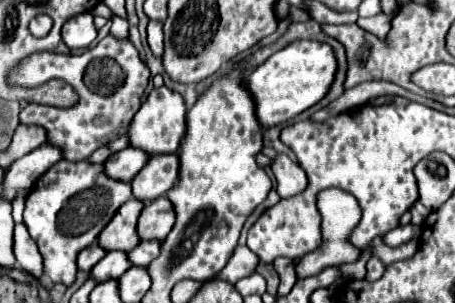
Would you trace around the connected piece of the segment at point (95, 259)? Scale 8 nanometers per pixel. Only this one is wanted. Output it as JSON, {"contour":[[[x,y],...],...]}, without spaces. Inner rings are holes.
{"contour":[[[93,243],[93,245],[89,245],[87,249],[83,249],[83,251],[79,253],[77,265],[79,265],[81,271],[87,271],[87,273],[89,273],[89,271],[93,269],[93,265],[97,265],[105,255],[107,255],[107,251],[105,251],[103,247],[99,247],[97,243]]]}

